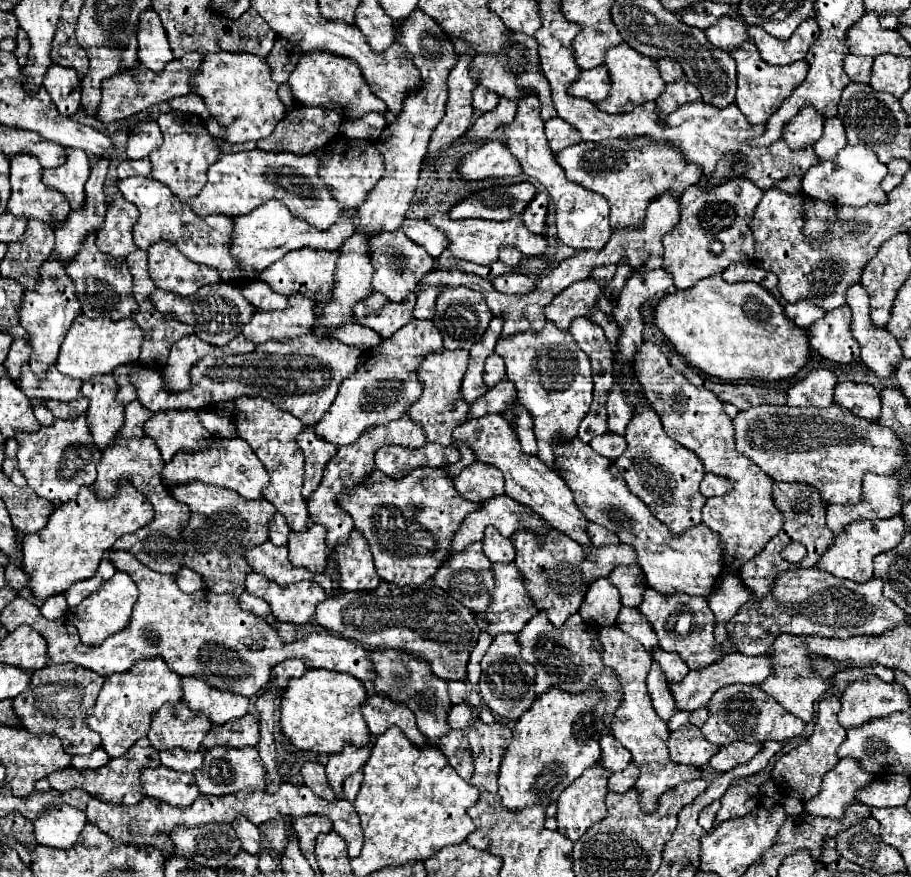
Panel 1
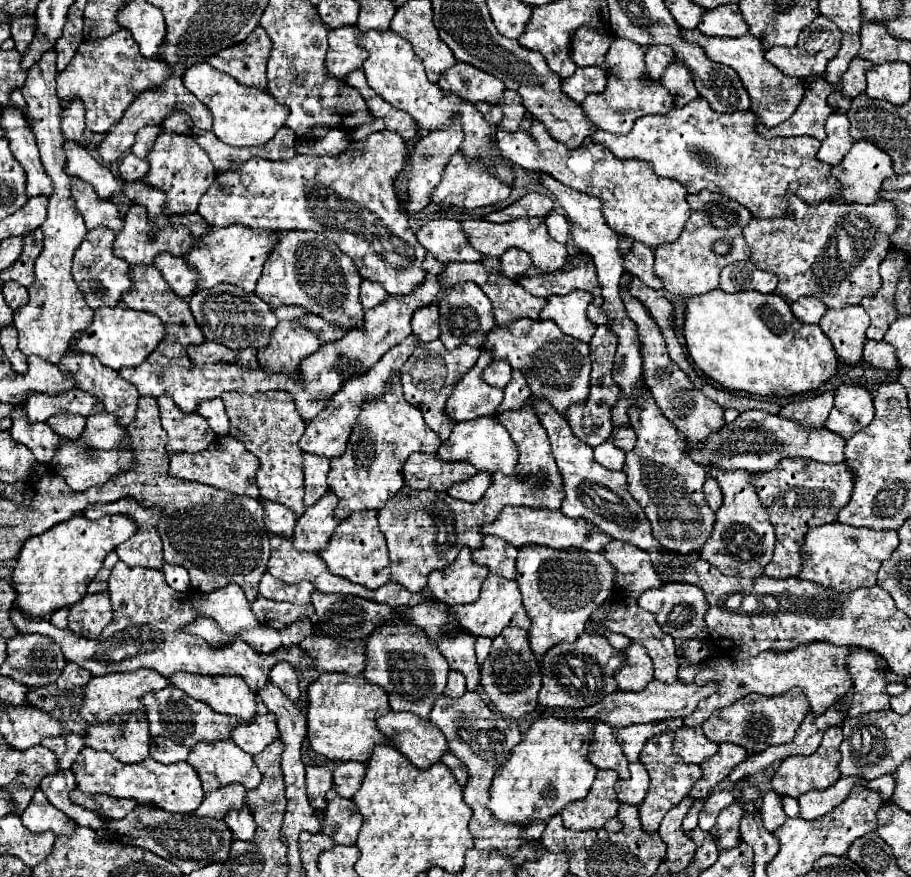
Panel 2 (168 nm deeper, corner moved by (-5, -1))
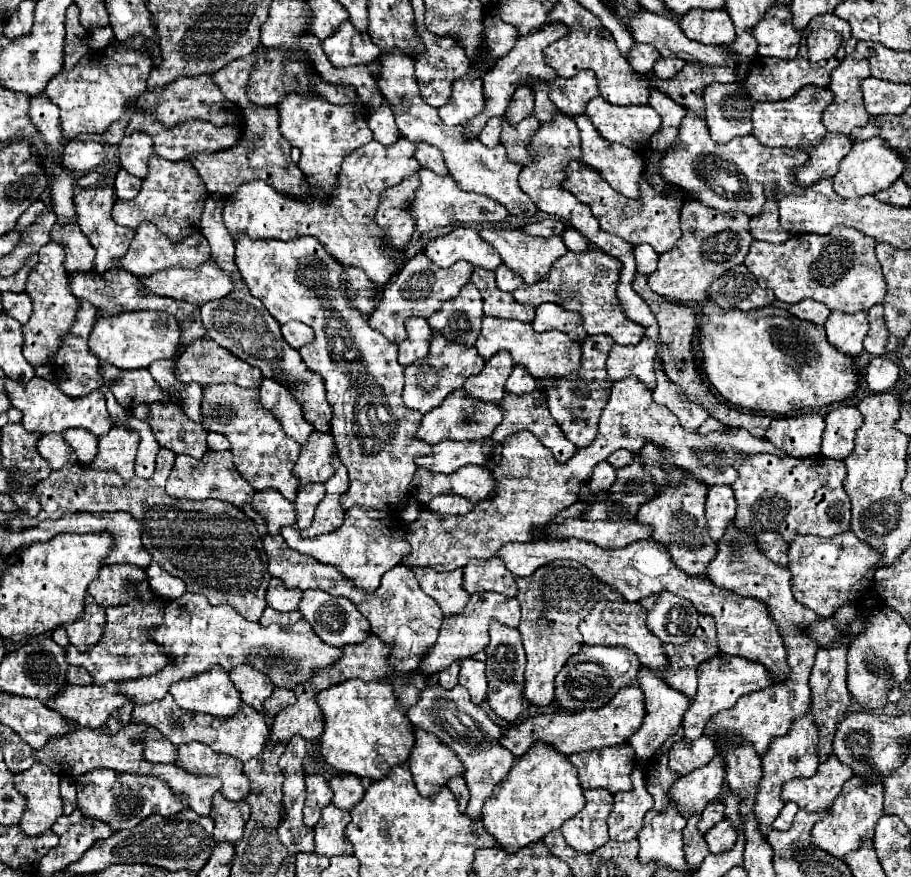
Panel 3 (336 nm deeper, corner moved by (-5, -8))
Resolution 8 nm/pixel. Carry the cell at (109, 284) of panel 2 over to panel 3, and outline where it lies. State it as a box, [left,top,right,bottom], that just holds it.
[51,223,95,273]

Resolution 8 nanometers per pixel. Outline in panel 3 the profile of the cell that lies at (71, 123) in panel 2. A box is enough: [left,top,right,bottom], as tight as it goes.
[61,141,105,173]

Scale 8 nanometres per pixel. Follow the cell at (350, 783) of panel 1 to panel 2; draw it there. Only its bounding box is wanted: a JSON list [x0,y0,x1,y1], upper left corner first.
[333,762,367,798]

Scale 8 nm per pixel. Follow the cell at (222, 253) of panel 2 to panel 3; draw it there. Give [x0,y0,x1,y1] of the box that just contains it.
[139,259,233,305]

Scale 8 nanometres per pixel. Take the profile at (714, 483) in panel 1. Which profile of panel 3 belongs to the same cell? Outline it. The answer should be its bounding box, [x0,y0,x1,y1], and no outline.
[705,485,735,543]

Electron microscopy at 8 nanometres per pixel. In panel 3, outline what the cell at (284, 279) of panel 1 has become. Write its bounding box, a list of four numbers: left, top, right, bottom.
[235,235,431,515]

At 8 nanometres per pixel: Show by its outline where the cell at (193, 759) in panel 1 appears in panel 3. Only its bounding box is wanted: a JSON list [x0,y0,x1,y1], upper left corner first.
[143,727,177,763]

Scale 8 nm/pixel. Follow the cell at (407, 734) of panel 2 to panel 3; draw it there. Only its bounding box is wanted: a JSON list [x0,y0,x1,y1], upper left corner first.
[409,729,463,797]

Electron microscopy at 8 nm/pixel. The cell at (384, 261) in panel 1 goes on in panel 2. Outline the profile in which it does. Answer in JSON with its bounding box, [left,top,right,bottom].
[199,130,427,296]

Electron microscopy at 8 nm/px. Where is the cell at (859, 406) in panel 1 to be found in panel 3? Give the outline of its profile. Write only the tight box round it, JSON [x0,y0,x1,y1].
[821,407,863,459]

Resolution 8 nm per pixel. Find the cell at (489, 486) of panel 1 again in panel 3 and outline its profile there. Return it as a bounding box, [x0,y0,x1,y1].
[427,495,475,515]

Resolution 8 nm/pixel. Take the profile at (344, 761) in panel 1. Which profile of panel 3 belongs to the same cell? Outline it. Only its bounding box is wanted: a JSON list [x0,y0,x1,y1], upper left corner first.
[315,805,353,857]

